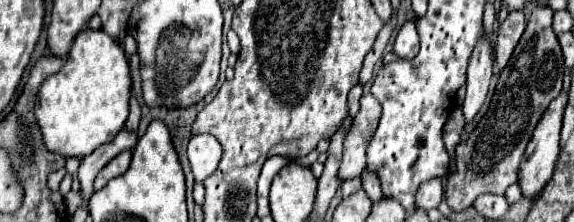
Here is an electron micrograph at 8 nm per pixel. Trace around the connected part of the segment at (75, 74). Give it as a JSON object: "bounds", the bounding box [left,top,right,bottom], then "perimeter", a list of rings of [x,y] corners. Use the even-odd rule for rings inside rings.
{"bounds":[34,29,130,159],"perimeter":[[[82,29],[74,39],[62,69],[48,77],[38,91],[34,113],[46,147],[64,157],[82,159],[100,145],[110,143],[128,119],[130,89],[130,65],[122,45],[102,29]]]}

